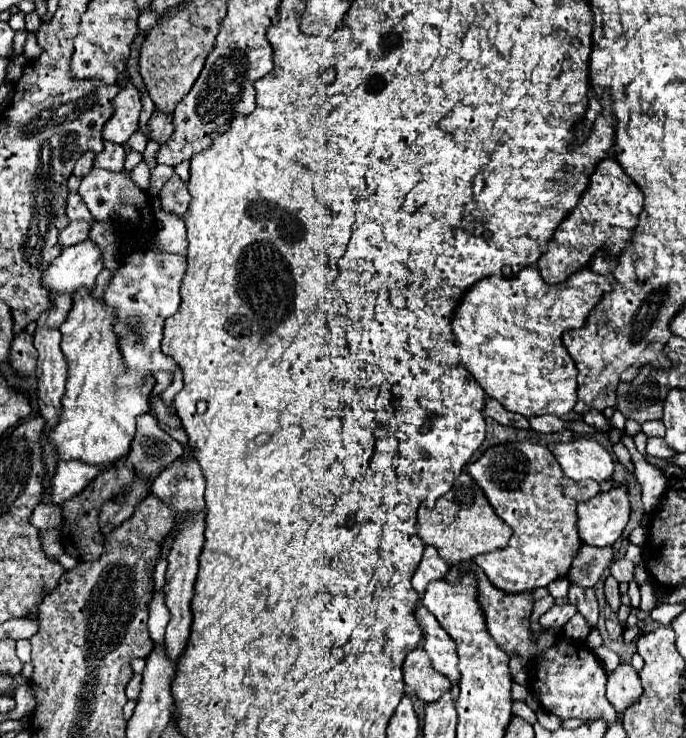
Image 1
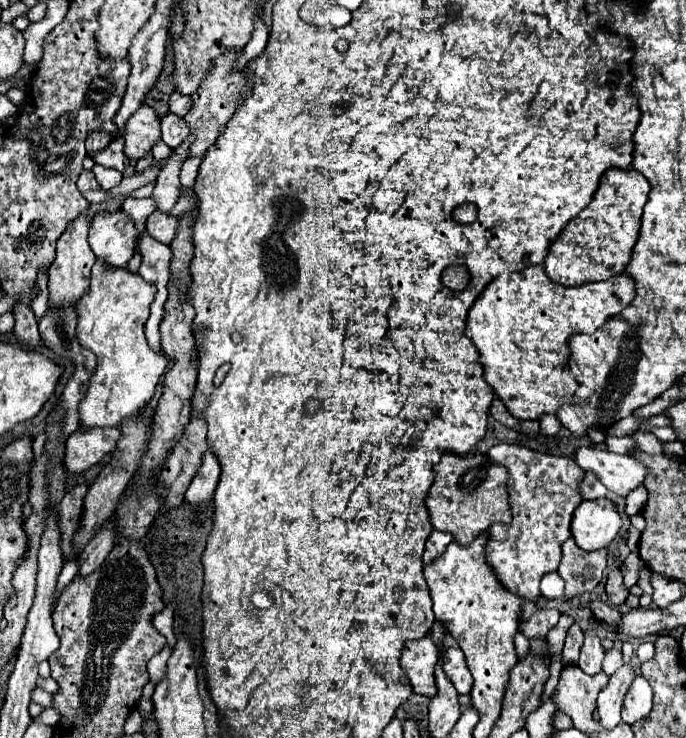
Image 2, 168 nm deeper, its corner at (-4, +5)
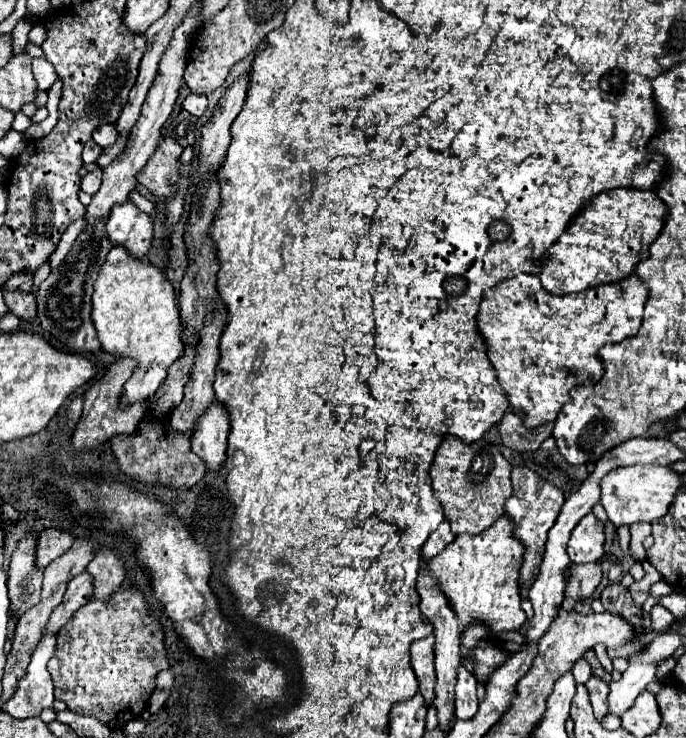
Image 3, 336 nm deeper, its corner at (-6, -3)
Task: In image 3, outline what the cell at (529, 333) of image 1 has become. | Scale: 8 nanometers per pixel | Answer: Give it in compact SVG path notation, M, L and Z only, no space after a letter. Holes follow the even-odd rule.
M522 273L522 275L516 275L516 277L512 277L512 279L502 281L496 289L492 289L492 291L488 293L488 297L484 297L484 305L480 307L480 317L478 317L478 321L480 321L482 337L484 337L486 343L488 343L488 357L490 357L490 361L492 361L494 369L496 369L500 387L506 391L508 399L510 399L510 409L512 409L516 415L522 417L524 425L528 425L528 427L538 427L538 425L544 425L544 423L548 423L548 421L556 421L556 417L558 417L564 401L568 399L568 393L570 393L572 387L576 387L576 385L596 385L596 383L602 379L602 375L604 375L604 365L602 365L602 359L600 359L600 349L604 347L604 321L636 321L636 329L640 329L640 325L642 325L642 311L644 311L646 299L648 299L648 291L650 291L650 287L644 285L644 281L642 281L636 273L632 273L630 277L620 279L620 281L614 281L614 283L604 283L604 285L598 285L598 287L588 289L588 291L582 291L582 293L568 293L568 295L558 297L558 295L550 295L550 293L540 285L540 279L538 279L536 275L524 275L524 273Z

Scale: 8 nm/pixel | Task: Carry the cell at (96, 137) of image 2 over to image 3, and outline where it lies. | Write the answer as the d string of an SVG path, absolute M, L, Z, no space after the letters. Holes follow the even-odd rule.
M108 123L108 125L100 125L100 129L96 129L96 133L92 133L92 139L94 139L100 147L114 145L116 139L118 139L116 127L114 127L112 123Z

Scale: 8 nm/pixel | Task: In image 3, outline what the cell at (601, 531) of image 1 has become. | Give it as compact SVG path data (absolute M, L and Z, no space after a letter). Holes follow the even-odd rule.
M588 513L572 531L566 553L570 563L594 563L604 555L604 525Z

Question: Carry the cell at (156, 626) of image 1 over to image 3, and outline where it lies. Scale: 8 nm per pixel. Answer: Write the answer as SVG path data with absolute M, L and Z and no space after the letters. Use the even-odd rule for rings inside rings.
M156 689L154 693L152 693L152 697L150 697L150 707L148 707L148 711L150 713L156 713L162 705L164 705L164 701L166 701L166 697L168 697L168 691L160 691L160 689Z

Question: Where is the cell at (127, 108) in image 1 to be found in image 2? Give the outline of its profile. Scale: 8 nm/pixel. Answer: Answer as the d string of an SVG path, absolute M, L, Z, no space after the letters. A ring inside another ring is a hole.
M142 105L124 127L124 153L130 159L144 157L146 151L160 139L160 119L150 105Z

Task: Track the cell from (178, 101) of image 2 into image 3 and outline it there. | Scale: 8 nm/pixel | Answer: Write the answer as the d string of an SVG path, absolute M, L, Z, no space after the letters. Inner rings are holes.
M190 93L186 99L184 99L184 105L182 105L188 113L192 113L194 117L200 117L204 111L206 111L206 107L208 107L208 99L206 99L206 95L194 95L194 93Z

